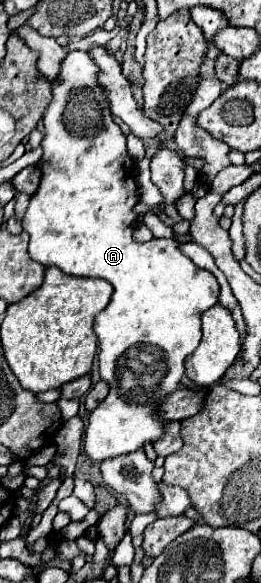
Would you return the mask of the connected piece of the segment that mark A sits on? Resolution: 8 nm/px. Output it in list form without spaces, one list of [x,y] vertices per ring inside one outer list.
[[[71,51],[65,61],[61,63],[61,81],[53,81],[53,101],[49,103],[45,115],[43,115],[43,123],[45,123],[45,137],[43,137],[43,157],[41,157],[41,185],[37,189],[37,193],[31,197],[31,203],[27,207],[27,213],[23,217],[23,231],[27,231],[31,235],[29,241],[29,255],[33,261],[49,267],[55,265],[61,271],[73,275],[73,277],[99,277],[105,279],[113,285],[113,295],[109,305],[95,317],[93,329],[95,335],[99,339],[99,365],[101,365],[101,379],[109,383],[111,391],[107,395],[107,399],[103,403],[99,403],[97,409],[91,411],[89,417],[89,425],[85,429],[85,437],[83,437],[83,447],[89,459],[93,461],[101,461],[101,459],[109,459],[109,457],[117,457],[117,455],[125,455],[131,451],[137,451],[139,447],[143,447],[147,441],[153,441],[157,437],[163,435],[163,421],[157,417],[157,401],[161,401],[165,395],[173,393],[179,387],[179,381],[185,373],[183,361],[189,353],[195,351],[195,347],[199,345],[201,339],[201,313],[209,307],[213,307],[219,301],[219,283],[215,279],[213,273],[209,273],[207,269],[197,267],[181,249],[179,243],[175,239],[155,239],[155,241],[147,241],[147,243],[137,243],[133,239],[133,223],[137,219],[137,215],[133,213],[135,203],[139,201],[137,197],[137,173],[135,173],[135,163],[127,153],[127,145],[125,145],[125,135],[121,131],[121,127],[117,123],[113,123],[113,115],[109,111],[109,103],[105,99],[105,91],[101,87],[97,87],[97,65],[93,61],[89,61],[85,51]]]

